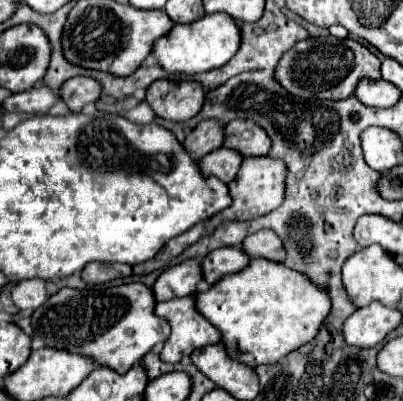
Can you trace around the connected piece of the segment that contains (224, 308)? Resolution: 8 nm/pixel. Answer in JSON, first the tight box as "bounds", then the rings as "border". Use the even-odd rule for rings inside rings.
{"bounds":[194,259,330,369],"border":[[[250,259],[242,271],[224,275],[206,291],[198,291],[194,303],[196,311],[220,331],[228,355],[252,369],[278,363],[290,351],[312,341],[330,311],[330,299],[322,289],[268,259]]]}

